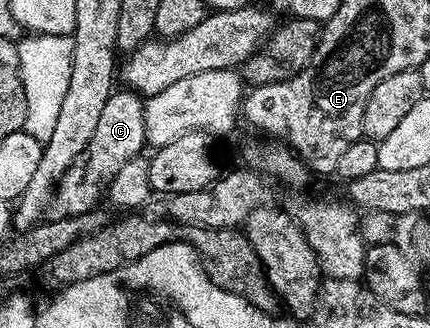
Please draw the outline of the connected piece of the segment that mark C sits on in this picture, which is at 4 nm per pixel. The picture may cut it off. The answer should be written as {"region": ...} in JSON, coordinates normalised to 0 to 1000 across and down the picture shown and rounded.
{"region":[[[302,271],[260,274],[253,308],[244,308],[244,335],[235,345],[230,378],[216,405],[207,442],[198,442],[198,454],[188,466],[188,479],[179,479],[179,491],[170,491],[170,503],[160,509],[151,527],[151,540],[142,549],[128,588],[123,610],[126,652],[140,668],[167,668],[188,649],[207,649],[223,640],[233,628],[230,604],[237,610],[249,591],[249,573],[258,567],[263,540],[272,540],[272,527],[281,518],[281,503],[291,503],[295,491],[309,491],[326,482],[335,470],[333,448],[344,445],[337,418],[337,345],[333,341],[335,305],[316,290]]]}

